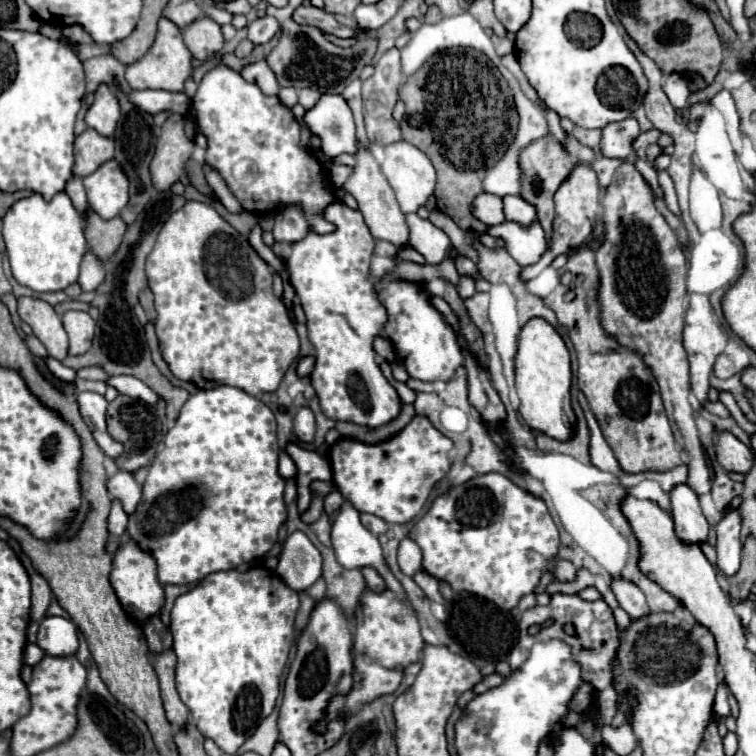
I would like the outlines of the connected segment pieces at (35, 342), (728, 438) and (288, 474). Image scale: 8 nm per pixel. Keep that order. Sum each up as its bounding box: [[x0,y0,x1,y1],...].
[[27,335,49,357],[717,433,753,475],[279,451,297,479]]

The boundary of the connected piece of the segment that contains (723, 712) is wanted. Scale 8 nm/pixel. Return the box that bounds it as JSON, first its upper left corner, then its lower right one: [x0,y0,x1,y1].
[713,683,729,717]

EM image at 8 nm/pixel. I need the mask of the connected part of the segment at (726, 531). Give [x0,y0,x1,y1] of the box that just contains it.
[717,505,741,577]

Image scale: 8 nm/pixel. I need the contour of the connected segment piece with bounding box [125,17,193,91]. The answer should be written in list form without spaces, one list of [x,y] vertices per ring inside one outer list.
[[[167,17],[159,19],[159,33],[157,39],[153,43],[153,47],[135,63],[127,65],[127,81],[131,85],[131,89],[165,89],[165,91],[183,91],[183,85],[187,81],[187,77],[191,75],[191,65],[193,55],[189,53],[189,49],[183,43],[181,37],[181,29],[177,25],[173,25],[173,21],[169,21]]]

